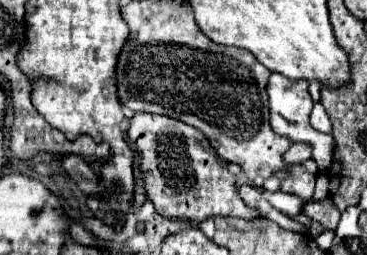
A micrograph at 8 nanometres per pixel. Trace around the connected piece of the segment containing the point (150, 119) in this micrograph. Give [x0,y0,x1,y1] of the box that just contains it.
[129,113,259,221]

